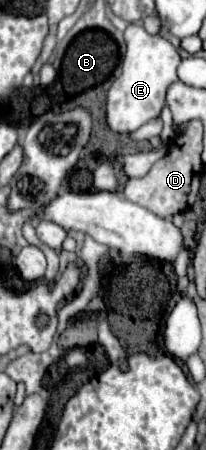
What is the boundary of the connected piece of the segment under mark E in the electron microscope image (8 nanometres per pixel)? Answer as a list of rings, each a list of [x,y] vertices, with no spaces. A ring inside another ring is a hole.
[[[128,25],[128,29],[124,31],[124,39],[128,51],[122,63],[122,75],[108,89],[106,101],[106,119],[110,129],[116,133],[132,133],[146,121],[156,119],[160,115],[162,107],[166,105],[166,87],[178,81],[176,69],[182,61],[170,41],[162,39],[160,35],[146,33],[142,25]]]

